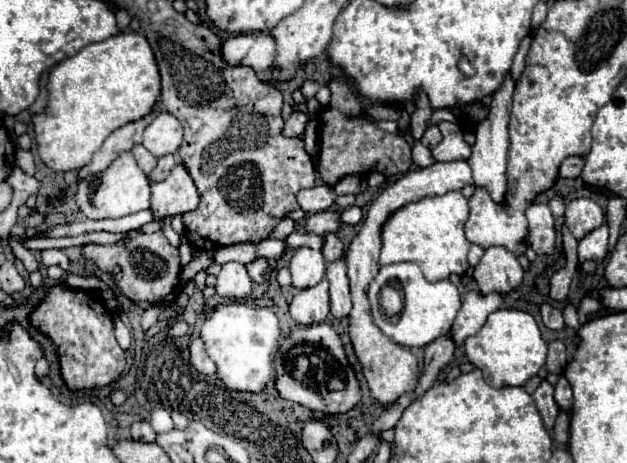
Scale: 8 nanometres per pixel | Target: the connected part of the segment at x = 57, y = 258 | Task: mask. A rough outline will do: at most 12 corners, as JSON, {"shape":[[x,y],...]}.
{"shape":[[60,249],[42,251],[44,265],[58,265],[64,273],[70,259]]}

